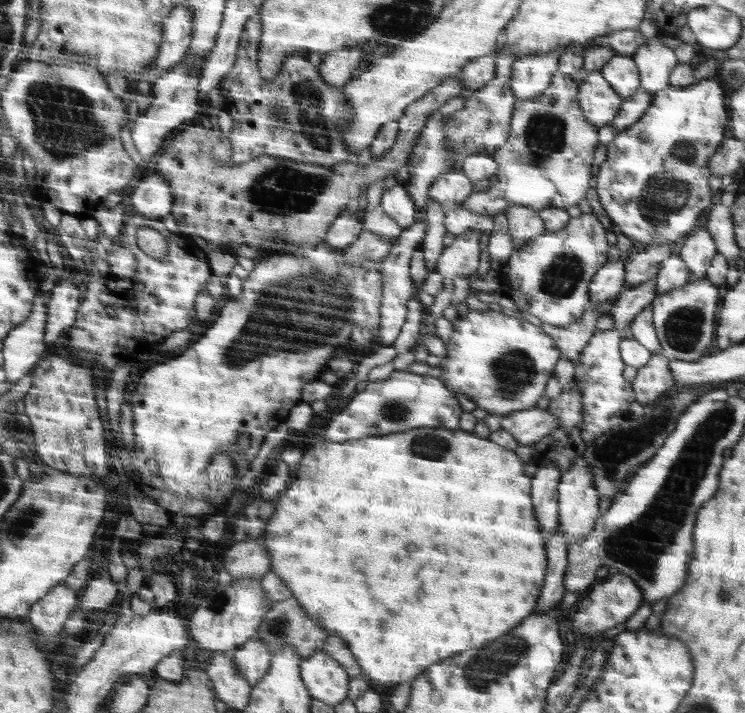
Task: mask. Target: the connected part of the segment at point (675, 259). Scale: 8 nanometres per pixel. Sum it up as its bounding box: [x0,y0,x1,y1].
[655,253,690,297]

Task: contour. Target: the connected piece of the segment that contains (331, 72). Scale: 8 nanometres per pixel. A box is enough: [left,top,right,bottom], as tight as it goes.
[319,46,362,88]

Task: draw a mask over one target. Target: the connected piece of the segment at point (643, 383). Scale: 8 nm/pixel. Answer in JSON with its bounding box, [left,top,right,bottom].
[635,351,675,406]

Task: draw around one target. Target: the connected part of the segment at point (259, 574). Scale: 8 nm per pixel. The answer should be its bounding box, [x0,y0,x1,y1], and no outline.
[224,538,270,580]

